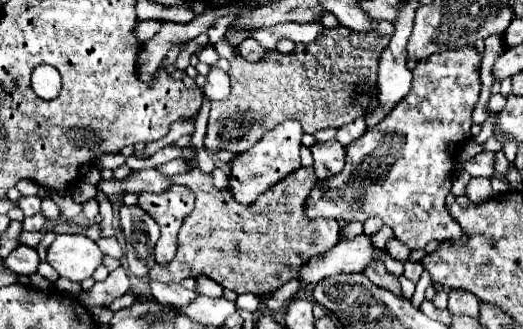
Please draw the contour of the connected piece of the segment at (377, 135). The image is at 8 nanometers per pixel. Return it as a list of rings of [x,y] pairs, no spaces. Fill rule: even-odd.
[[[462,47],[458,51],[442,51],[430,55],[424,63],[418,63],[414,69],[412,91],[402,99],[390,113],[384,123],[378,123],[374,129],[366,129],[362,139],[348,147],[348,159],[344,171],[332,179],[332,183],[318,183],[306,203],[306,217],[334,217],[338,221],[360,221],[364,223],[370,215],[380,215],[382,221],[394,229],[398,241],[408,249],[424,249],[430,241],[454,241],[462,237],[460,225],[448,215],[444,199],[450,193],[454,171],[454,151],[456,145],[470,139],[472,111],[480,97],[480,63],[482,55],[476,47]],[[362,199],[362,207],[356,213],[350,213],[348,207]]]

